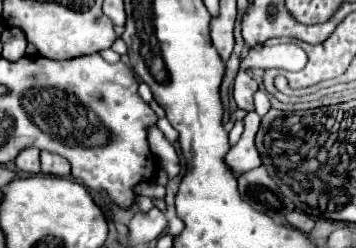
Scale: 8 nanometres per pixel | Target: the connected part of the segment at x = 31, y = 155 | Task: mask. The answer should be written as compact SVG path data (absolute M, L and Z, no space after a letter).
M26 148L20 152L20 156L16 158L16 166L22 172L30 172L30 174L38 174L40 172L40 152L36 148Z

